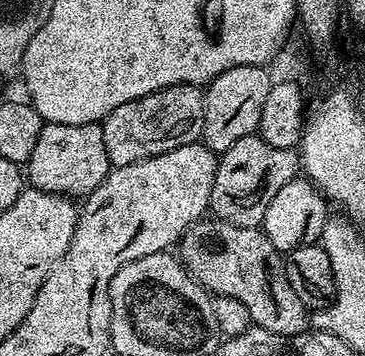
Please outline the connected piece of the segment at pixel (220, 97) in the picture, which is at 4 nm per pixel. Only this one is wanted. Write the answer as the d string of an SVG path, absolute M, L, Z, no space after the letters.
M259 64L234 66L203 89L204 134L202 143L217 154L230 150L234 142L253 135L259 129L262 106L266 106L266 94L270 94L274 80L268 77L267 67Z

